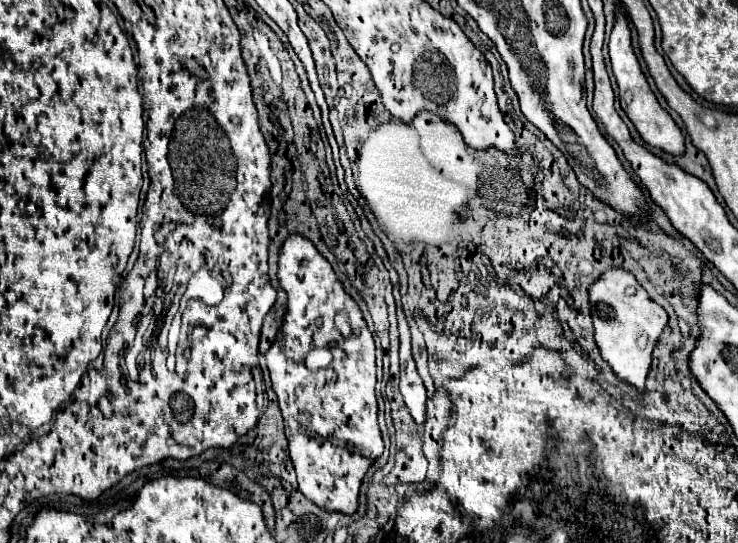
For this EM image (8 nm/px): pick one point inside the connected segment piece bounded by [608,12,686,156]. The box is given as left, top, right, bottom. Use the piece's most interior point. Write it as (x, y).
(654, 124)

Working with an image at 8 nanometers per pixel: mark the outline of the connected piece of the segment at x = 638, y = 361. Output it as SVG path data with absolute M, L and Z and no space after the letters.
M622 268L606 270L590 286L590 304L596 330L596 344L602 360L610 366L618 380L630 384L638 392L644 392L646 378L652 366L652 350L660 340L660 334L668 326L666 310L654 300L650 300L638 280Z

